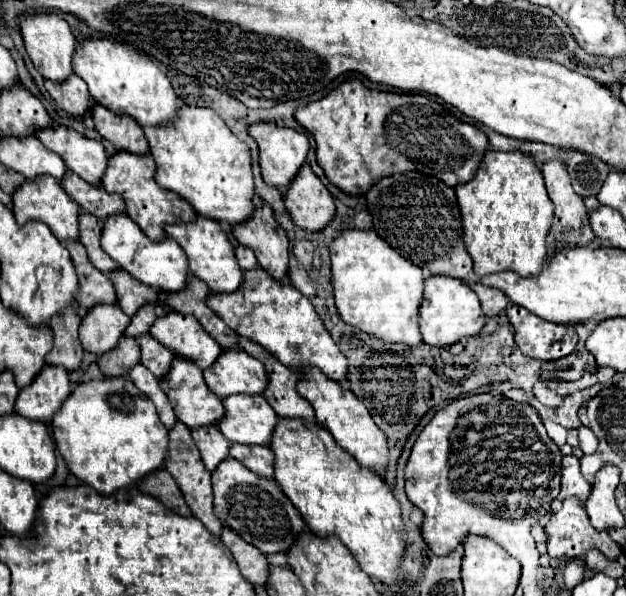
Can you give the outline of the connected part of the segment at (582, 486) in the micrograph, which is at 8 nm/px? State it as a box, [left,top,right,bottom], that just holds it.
[560,454,592,502]

